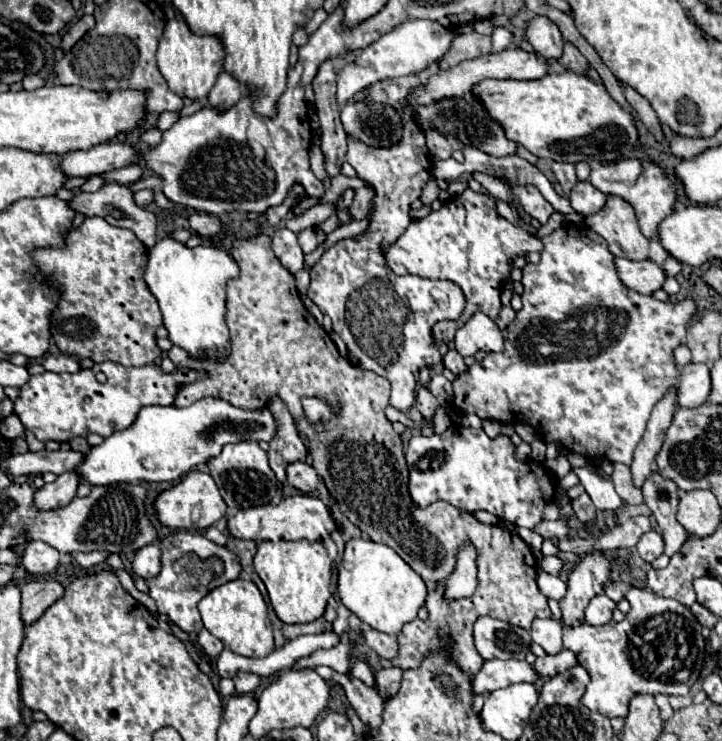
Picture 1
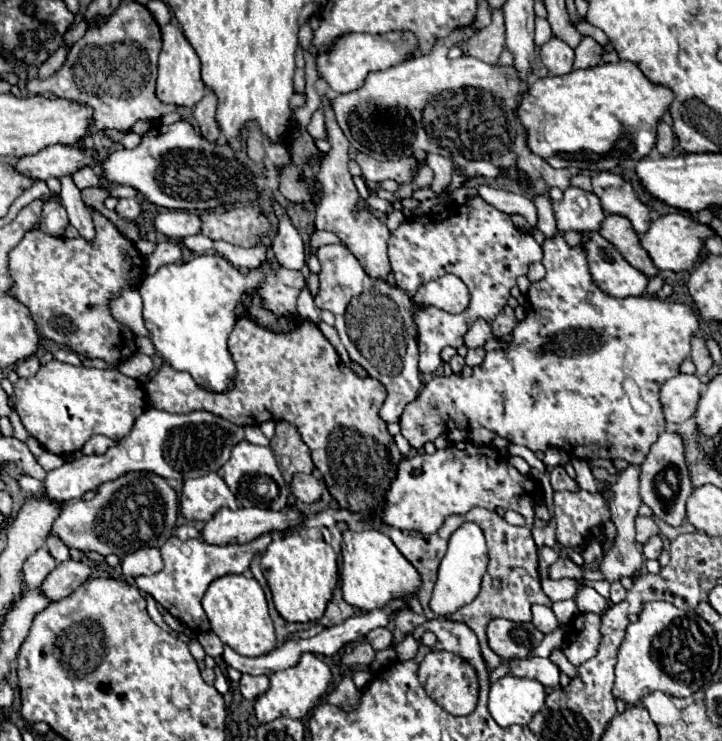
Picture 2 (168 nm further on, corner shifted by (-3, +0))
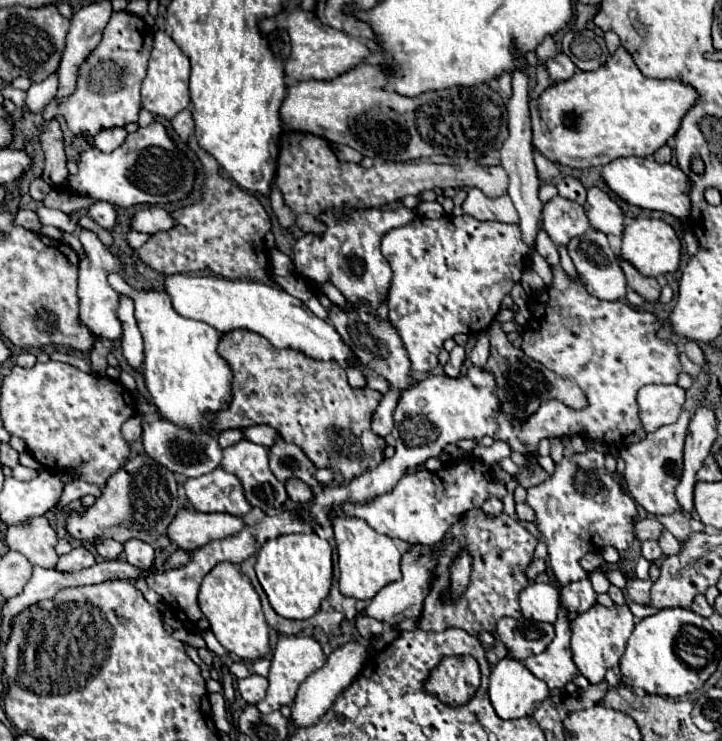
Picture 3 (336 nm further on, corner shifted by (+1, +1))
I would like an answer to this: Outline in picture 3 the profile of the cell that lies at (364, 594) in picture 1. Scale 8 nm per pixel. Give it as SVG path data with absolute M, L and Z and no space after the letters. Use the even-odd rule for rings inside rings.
M334 519L334 537L338 547L338 569L340 569L340 593L344 597L354 597L368 601L380 587L400 579L400 551L388 535L378 533L368 527L364 519Z

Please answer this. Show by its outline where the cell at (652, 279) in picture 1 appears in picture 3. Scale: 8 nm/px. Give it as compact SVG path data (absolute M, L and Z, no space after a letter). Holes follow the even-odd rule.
M588 229L584 235L580 235L568 243L568 253L574 261L578 277L582 279L582 283L586 285L590 295L594 295L598 299L606 299L606 301L618 301L618 299L626 297L628 281L624 279L624 271L620 269L620 259L610 249L606 235L600 235L600 231Z

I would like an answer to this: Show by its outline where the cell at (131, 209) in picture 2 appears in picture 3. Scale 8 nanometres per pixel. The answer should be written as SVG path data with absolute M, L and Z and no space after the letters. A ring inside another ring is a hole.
M94 203L88 215L104 229L112 229L116 223L116 207L112 207L112 203Z

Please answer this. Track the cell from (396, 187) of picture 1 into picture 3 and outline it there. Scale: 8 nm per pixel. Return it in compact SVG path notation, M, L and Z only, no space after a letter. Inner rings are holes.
M360 301L358 307L352 307L348 303L346 309L332 303L328 319L330 319L332 327L338 331L338 335L344 339L344 343L350 347L352 355L360 361L360 365L376 375L382 375L390 385L390 391L384 393L378 409L372 415L372 431L380 437L386 437L394 427L394 409L396 409L396 403L400 401L400 395L406 389L410 389L410 385L414 383L406 347L404 347L396 327L392 327L392 323L388 323L388 319L378 317L376 311L372 311L368 307L368 303L364 303L364 301Z

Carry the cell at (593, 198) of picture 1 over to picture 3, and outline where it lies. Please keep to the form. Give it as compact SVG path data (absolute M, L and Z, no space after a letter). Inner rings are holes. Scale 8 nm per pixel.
M560 195L544 205L542 227L556 245L568 245L572 237L578 237L590 229L584 207Z

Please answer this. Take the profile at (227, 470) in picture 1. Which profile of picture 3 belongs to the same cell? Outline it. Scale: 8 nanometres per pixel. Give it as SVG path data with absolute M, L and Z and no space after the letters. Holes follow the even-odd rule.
M242 439L230 447L224 449L224 459L222 459L222 469L236 475L242 483L242 489L244 489L244 495L248 499L248 503L252 507L258 507L262 511L270 511L270 509L282 509L288 495L286 495L286 489L284 489L284 483L280 483L274 473L270 471L268 467L268 449L266 447L260 447L248 439Z

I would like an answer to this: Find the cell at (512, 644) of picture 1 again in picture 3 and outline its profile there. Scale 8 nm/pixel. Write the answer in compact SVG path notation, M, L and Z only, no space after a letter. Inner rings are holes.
M504 617L496 625L496 633L508 647L510 655L520 661L528 655L542 653L554 639L554 627L550 623L536 623L530 619Z

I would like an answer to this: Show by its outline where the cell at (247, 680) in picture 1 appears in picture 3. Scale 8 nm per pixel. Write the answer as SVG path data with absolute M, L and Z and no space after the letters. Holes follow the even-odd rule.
M252 673L250 677L238 681L238 691L240 691L240 695L244 697L246 703L256 705L260 699L264 699L264 695L268 691L268 679Z

